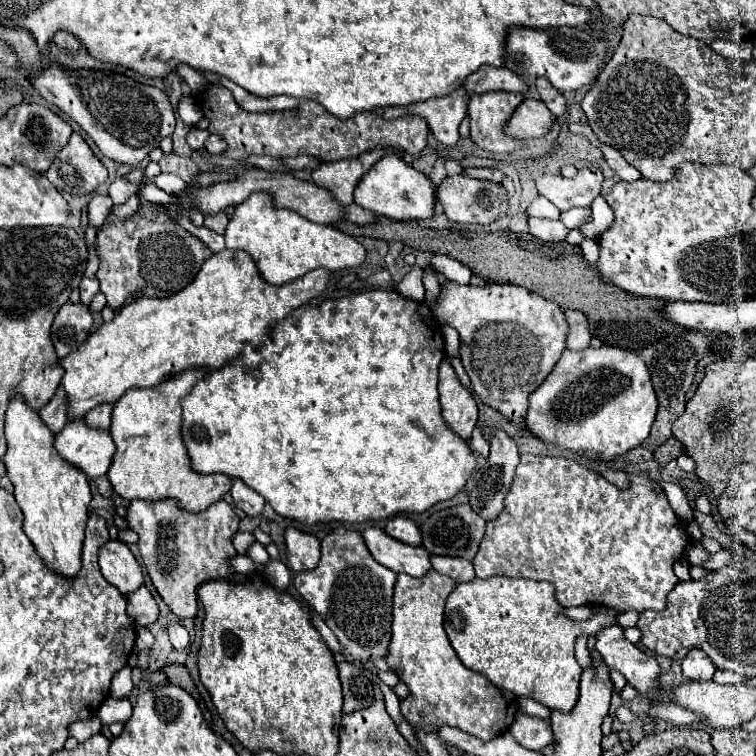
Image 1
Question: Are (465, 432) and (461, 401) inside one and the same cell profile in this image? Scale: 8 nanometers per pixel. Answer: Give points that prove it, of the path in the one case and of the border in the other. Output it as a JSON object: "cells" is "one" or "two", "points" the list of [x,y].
{"cells":"one","points":[[463,426],[466,412]]}

